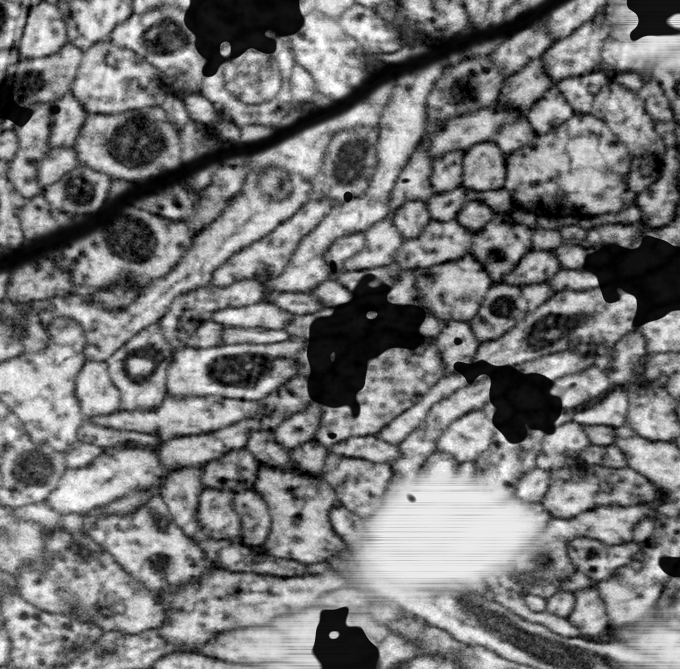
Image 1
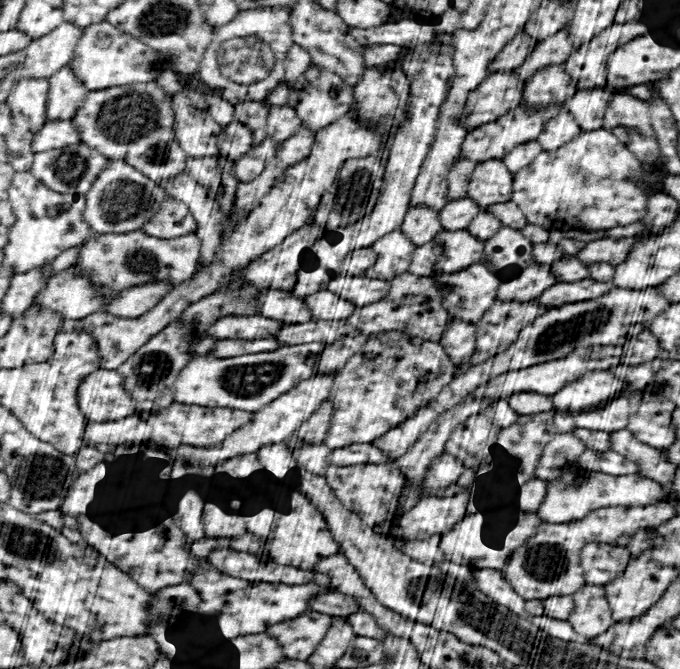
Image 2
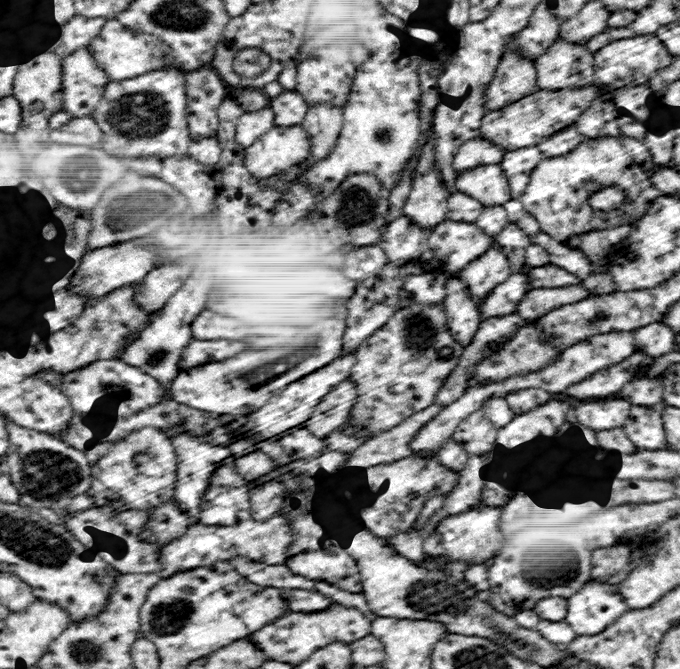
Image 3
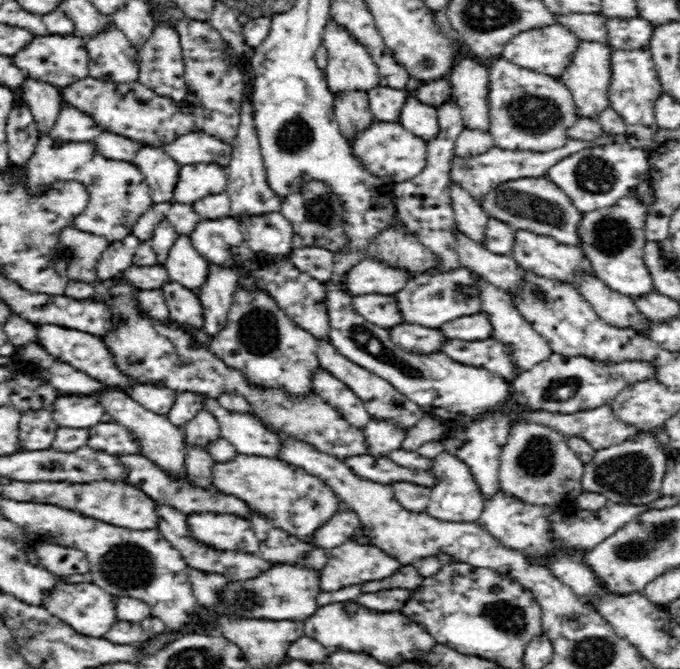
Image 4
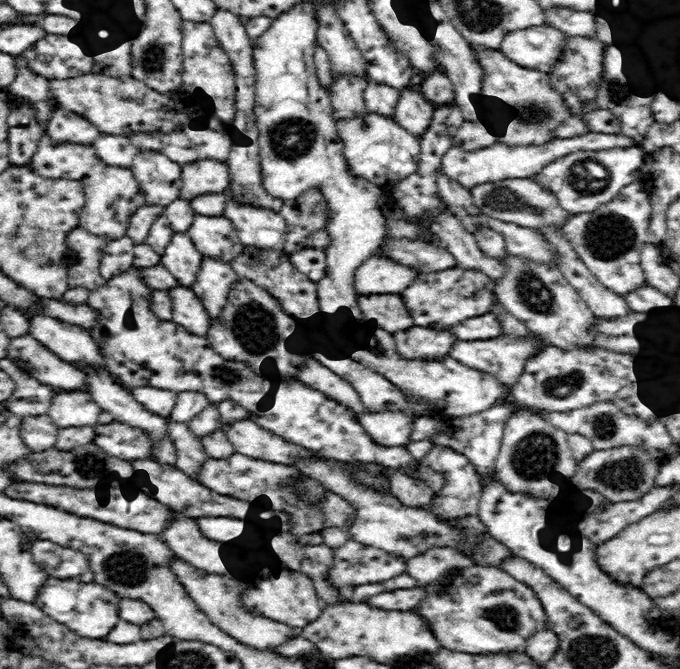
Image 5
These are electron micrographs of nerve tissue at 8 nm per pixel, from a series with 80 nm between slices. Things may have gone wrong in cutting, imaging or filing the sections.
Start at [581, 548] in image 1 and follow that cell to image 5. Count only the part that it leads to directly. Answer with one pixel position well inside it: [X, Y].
[57, 561]

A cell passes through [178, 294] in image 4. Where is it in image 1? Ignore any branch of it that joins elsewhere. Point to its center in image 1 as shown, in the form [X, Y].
[537, 267]

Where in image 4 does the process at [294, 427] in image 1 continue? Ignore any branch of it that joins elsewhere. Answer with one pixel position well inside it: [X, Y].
[334, 391]

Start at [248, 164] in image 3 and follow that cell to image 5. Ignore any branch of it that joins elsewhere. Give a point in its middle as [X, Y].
[375, 149]

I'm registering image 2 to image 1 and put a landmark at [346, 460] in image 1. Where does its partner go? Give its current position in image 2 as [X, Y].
[349, 466]

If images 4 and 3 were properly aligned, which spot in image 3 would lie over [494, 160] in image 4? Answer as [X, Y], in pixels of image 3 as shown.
[185, 160]

